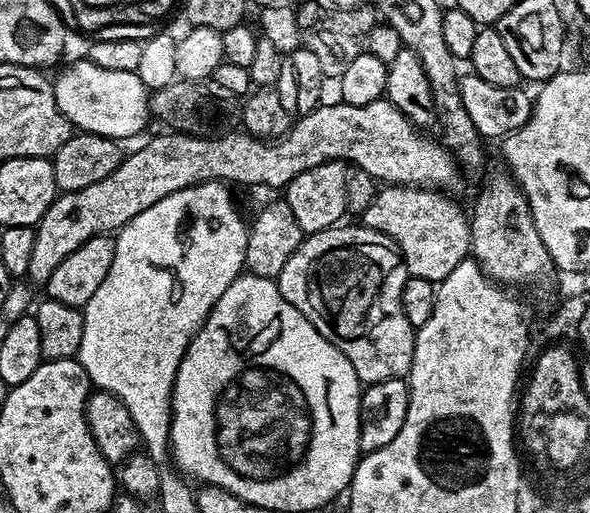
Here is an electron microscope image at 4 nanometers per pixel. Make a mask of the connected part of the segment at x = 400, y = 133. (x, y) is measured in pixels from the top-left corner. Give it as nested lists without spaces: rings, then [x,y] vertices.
[[[386,97],[374,100],[370,104],[346,104],[343,100],[336,100],[333,106],[321,104],[309,114],[299,115],[293,121],[292,127],[281,138],[275,140],[254,138],[247,132],[239,132],[240,134],[225,132],[211,138],[199,138],[175,132],[163,133],[157,138],[150,139],[145,146],[138,147],[133,154],[129,153],[118,164],[118,168],[114,168],[114,172],[106,176],[106,180],[98,180],[98,184],[90,184],[90,188],[61,193],[52,201],[50,208],[34,228],[36,235],[34,252],[30,255],[27,277],[29,283],[48,283],[54,268],[58,268],[58,264],[62,264],[62,260],[66,260],[66,256],[70,256],[74,248],[86,244],[86,240],[99,234],[111,235],[113,232],[119,232],[127,222],[134,220],[134,216],[138,216],[138,212],[146,212],[150,204],[158,204],[158,200],[179,190],[197,186],[200,182],[219,184],[237,182],[240,186],[287,188],[302,172],[318,168],[318,164],[337,160],[343,160],[357,170],[364,170],[371,178],[375,178],[377,183],[393,186],[426,186],[452,192],[452,189],[459,184],[460,178],[462,179],[462,171],[443,141],[435,137],[432,139],[428,132],[418,128]]]

